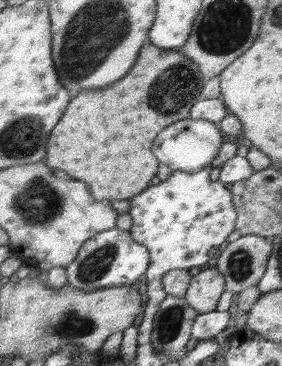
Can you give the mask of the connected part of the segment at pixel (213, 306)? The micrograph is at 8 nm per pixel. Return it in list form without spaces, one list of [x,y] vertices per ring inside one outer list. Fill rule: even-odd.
[[[213,265],[211,267],[203,267],[198,274],[191,276],[184,297],[187,303],[200,314],[216,310],[218,308],[219,298],[224,292],[226,292],[226,276]]]

